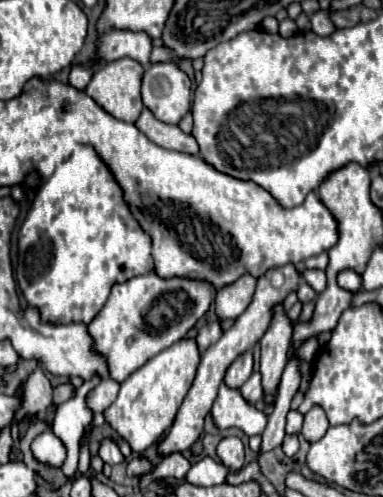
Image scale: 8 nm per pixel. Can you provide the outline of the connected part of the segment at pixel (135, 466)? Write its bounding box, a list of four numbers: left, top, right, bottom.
[126,458,152,476]

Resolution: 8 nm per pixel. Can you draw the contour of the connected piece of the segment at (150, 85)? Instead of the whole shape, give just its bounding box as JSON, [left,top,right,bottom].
[142,62,192,124]

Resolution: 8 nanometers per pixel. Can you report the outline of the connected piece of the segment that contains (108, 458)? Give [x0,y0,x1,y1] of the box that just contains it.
[98,439,124,466]

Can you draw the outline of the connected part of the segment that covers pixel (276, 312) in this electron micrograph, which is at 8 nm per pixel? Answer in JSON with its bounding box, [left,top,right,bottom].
[260,304,292,400]

